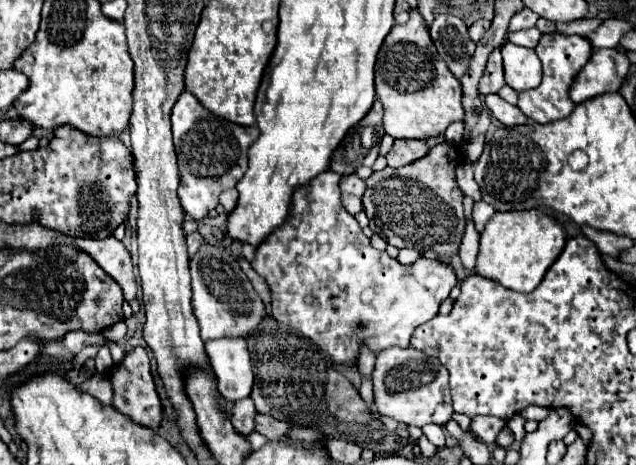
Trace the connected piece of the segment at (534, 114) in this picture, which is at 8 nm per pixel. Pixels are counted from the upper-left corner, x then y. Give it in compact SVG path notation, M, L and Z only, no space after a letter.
M546 33L546 35L540 37L540 41L536 45L536 53L542 61L544 77L542 77L542 83L536 89L518 93L518 107L526 113L528 119L546 125L546 123L564 119L572 113L574 103L572 103L568 93L570 93L570 87L572 87L578 71L588 63L588 59L592 55L592 45L586 37L580 37L580 35Z

